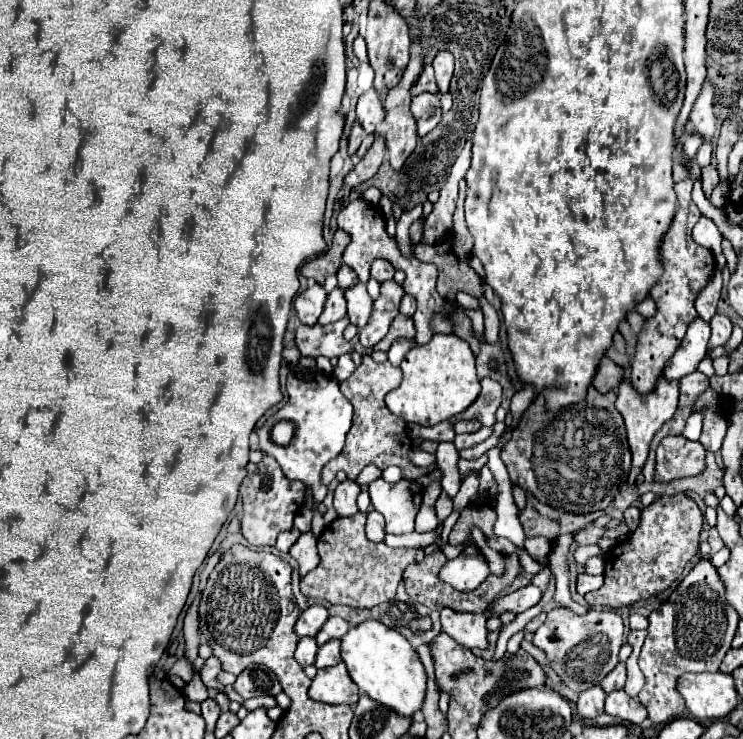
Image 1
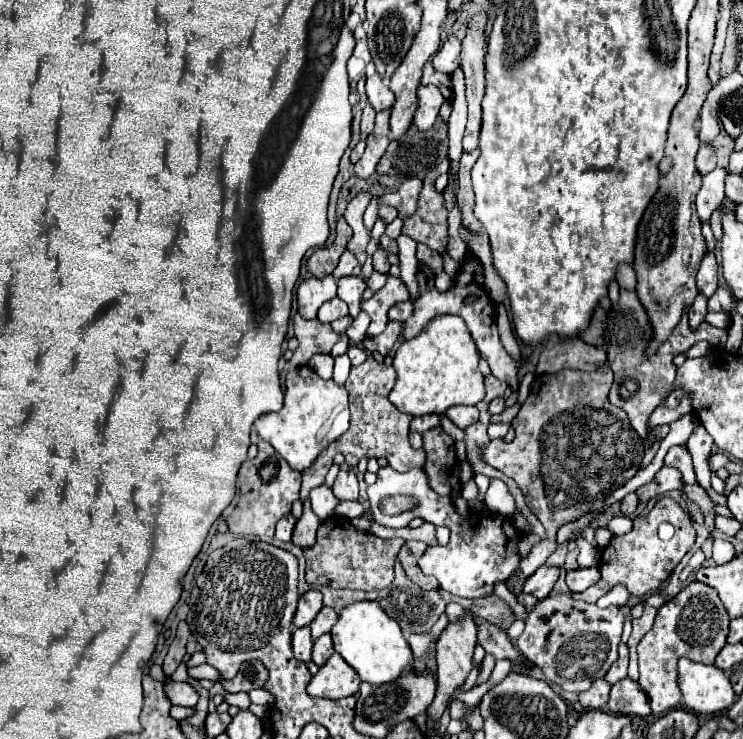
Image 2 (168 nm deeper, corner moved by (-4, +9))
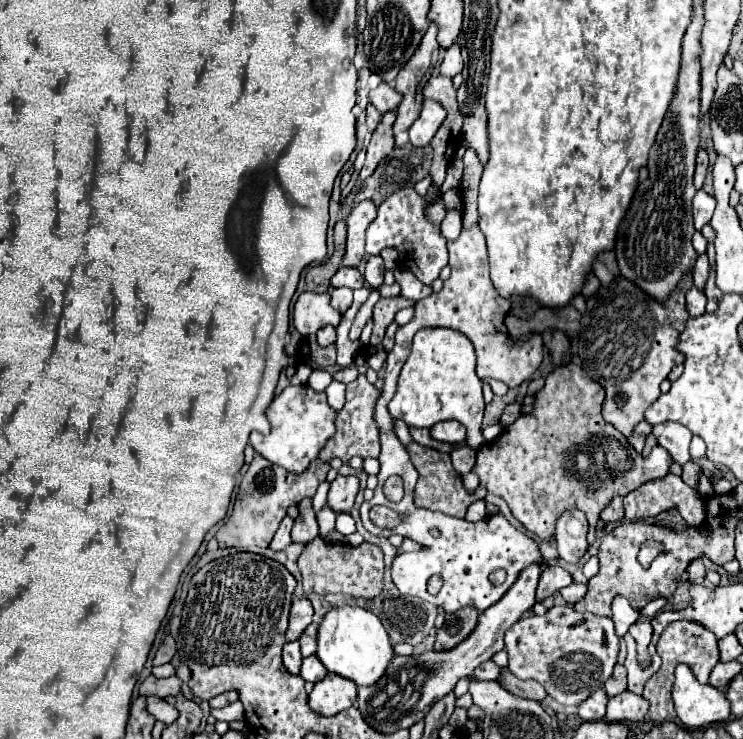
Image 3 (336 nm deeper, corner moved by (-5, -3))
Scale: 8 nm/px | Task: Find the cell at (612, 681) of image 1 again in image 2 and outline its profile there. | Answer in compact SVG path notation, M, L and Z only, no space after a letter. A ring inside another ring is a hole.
M620 644L620 646L618 646L618 652L620 652L618 660L612 664L612 668L610 668L608 674L606 674L606 680L608 680L610 684L616 684L618 680L626 678L626 670L628 670L628 646L626 646L626 644Z

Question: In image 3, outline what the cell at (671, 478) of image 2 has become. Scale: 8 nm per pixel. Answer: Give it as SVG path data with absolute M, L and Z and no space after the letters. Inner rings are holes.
M675 474L641 484L635 488L635 492L623 496L623 518L635 522L641 518L657 516L659 512L665 512L673 506L679 508L685 520L695 518L695 524L703 524L703 498L695 490L687 488L687 484L683 484L683 480L679 480Z

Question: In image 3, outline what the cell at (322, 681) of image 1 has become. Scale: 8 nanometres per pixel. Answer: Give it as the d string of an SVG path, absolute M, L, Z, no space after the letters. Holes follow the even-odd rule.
M331 672L323 680L319 680L313 686L313 692L309 694L311 710L315 710L317 714L323 714L323 716L335 716L335 714L351 708L355 700L357 700L355 682L351 682L343 676L335 676Z

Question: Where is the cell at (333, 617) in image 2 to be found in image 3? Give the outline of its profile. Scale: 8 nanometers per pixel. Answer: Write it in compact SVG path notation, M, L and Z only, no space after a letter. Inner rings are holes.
M309 624L309 626L303 630L303 634L299 636L301 656L303 656L303 658L315 654L315 632L317 632L317 624Z

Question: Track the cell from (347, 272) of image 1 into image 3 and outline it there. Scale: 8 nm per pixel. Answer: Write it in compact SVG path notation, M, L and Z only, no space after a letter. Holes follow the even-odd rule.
M341 266L337 274L331 278L331 286L345 286L351 290L357 290L363 286L363 276L357 268L345 268Z

